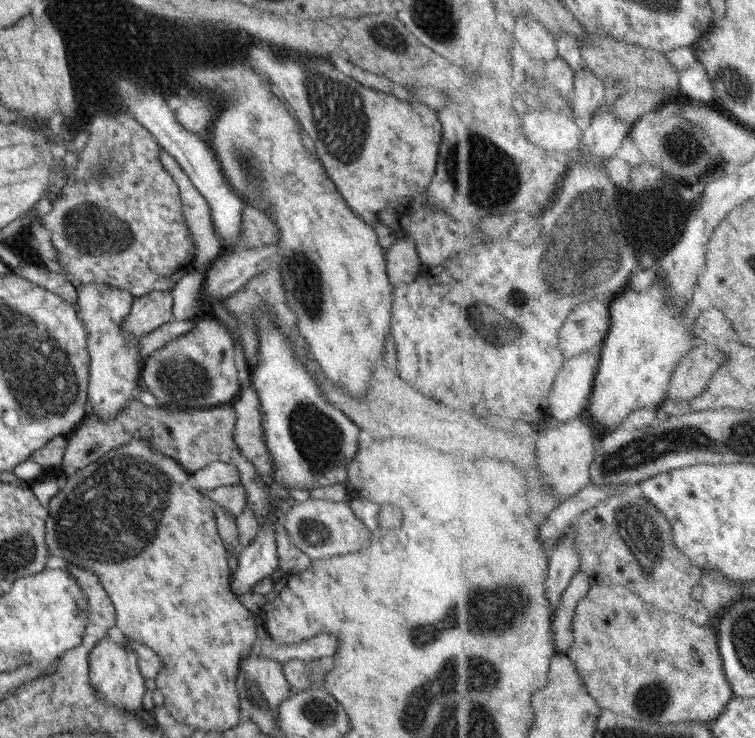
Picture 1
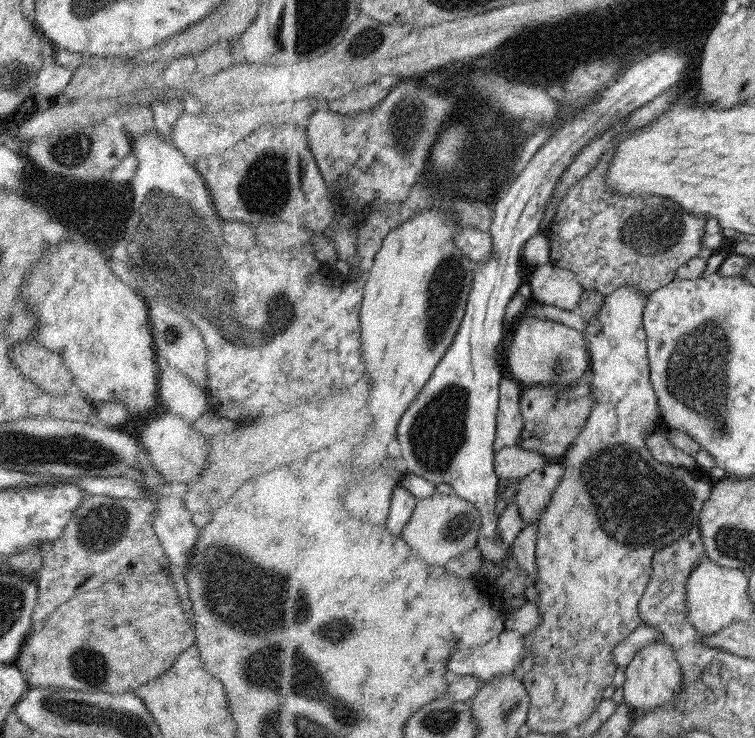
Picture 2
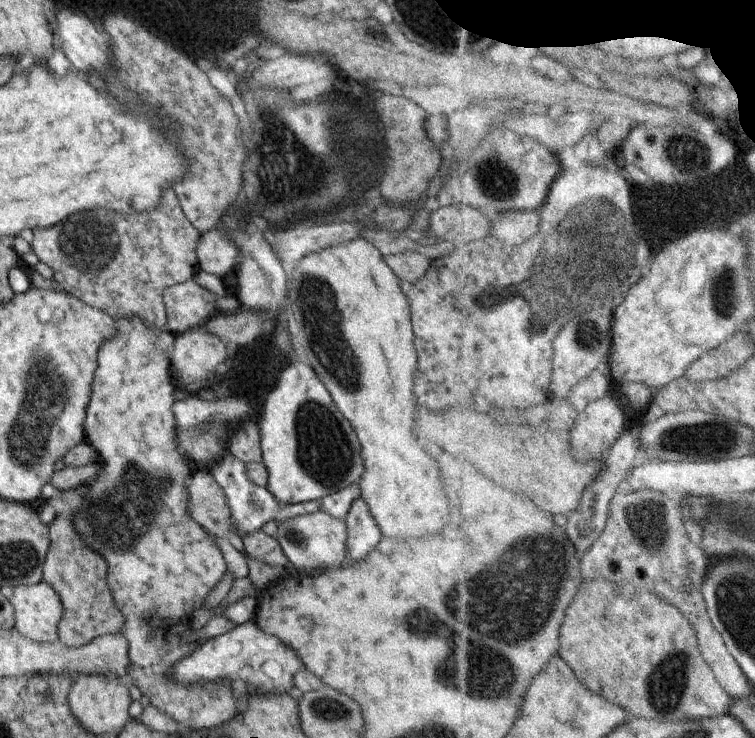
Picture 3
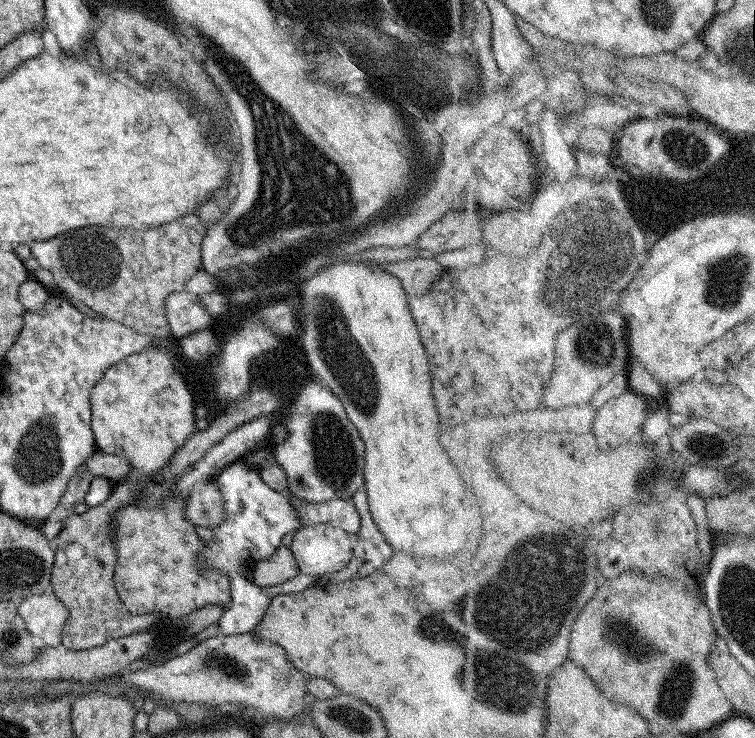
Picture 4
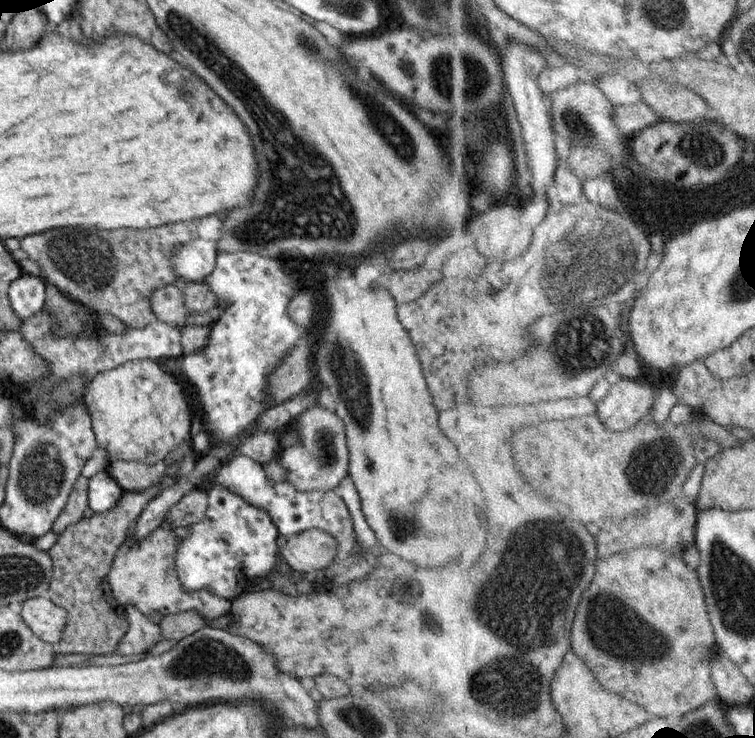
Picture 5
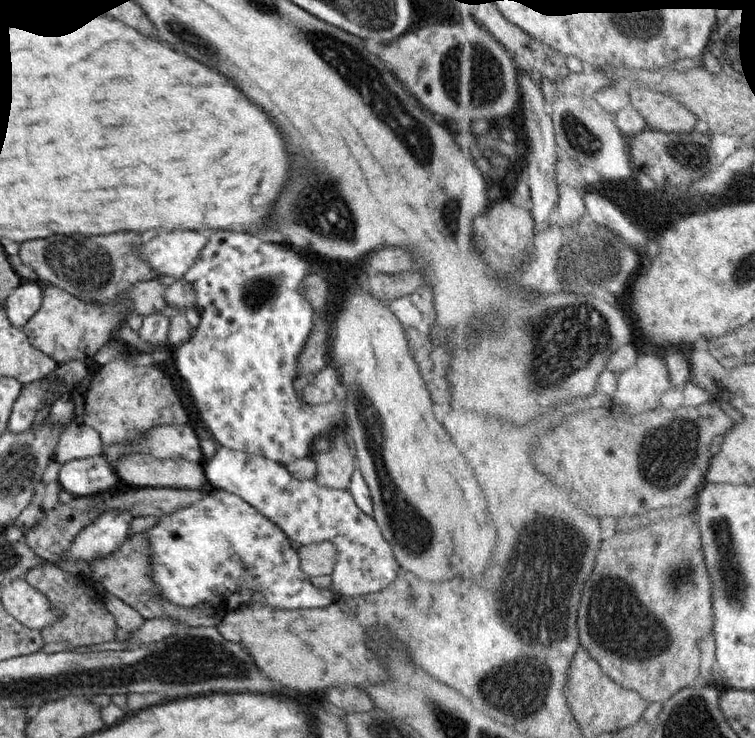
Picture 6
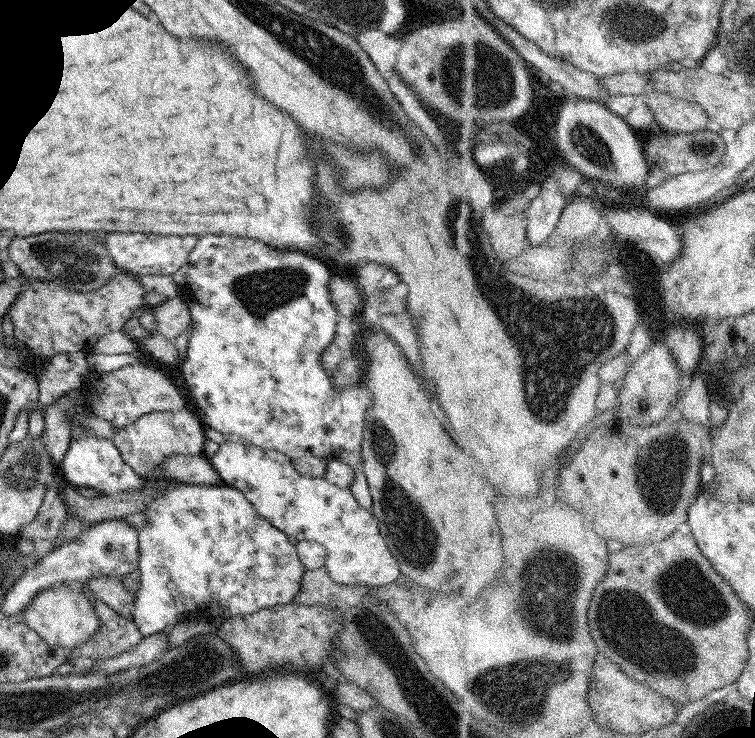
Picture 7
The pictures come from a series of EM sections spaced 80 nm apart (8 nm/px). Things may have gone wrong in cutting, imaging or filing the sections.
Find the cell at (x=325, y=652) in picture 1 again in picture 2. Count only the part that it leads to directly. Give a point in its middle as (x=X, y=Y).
(x=503, y=655)

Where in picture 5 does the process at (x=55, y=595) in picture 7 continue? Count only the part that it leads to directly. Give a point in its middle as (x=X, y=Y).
(x=46, y=620)

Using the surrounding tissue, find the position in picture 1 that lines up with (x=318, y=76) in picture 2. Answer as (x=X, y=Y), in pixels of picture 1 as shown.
(x=433, y=70)

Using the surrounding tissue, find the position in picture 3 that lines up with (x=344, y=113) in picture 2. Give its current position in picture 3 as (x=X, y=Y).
(x=406, y=107)

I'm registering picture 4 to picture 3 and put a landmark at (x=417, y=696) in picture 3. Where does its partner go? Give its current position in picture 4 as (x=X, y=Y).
(x=424, y=702)

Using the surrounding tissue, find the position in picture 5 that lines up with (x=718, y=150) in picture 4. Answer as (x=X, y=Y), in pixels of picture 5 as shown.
(x=731, y=154)

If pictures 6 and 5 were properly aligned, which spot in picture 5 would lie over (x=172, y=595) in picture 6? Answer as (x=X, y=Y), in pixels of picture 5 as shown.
(x=181, y=601)

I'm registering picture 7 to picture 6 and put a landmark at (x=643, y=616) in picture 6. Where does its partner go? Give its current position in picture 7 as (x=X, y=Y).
(x=656, y=629)

